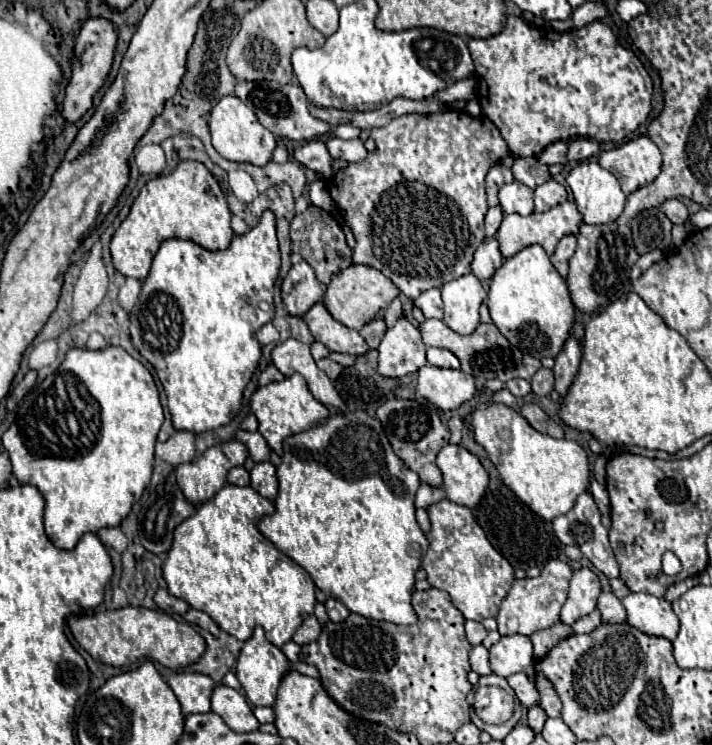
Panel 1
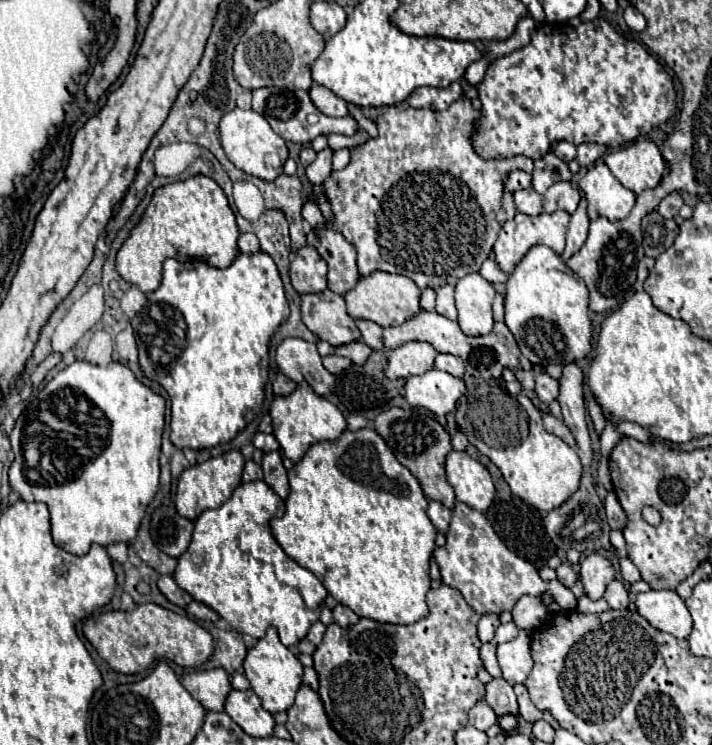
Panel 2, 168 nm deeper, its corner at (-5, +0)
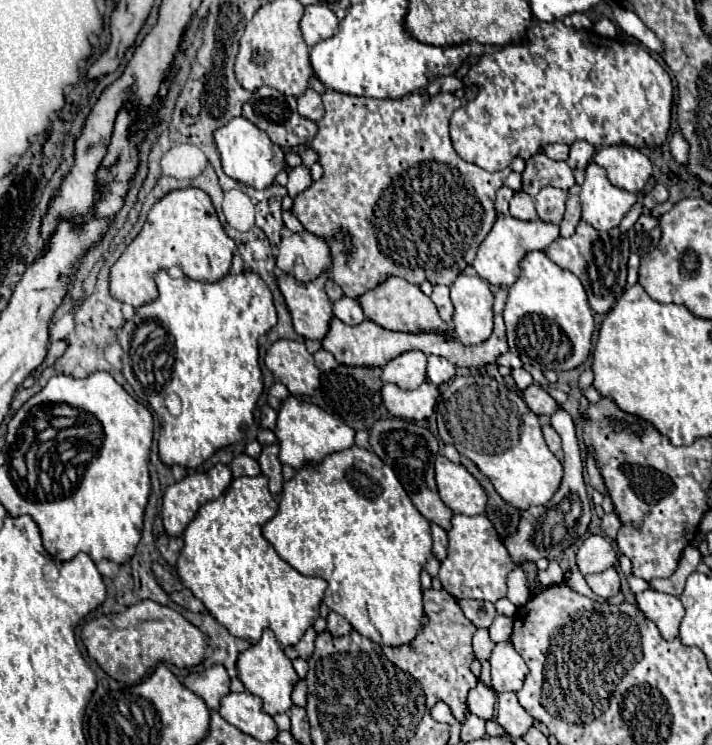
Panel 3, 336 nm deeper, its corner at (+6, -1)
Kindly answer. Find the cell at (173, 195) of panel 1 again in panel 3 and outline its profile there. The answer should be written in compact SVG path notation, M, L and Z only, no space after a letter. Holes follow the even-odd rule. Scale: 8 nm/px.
M176 189L176 191L170 191L168 195L164 195L150 209L148 219L146 219L142 231L138 233L138 237L126 247L122 257L114 263L114 267L110 271L110 295L114 299L118 299L122 303L128 303L134 309L138 309L138 307L142 307L146 303L152 303L158 297L154 275L160 269L178 265L188 279L214 283L214 281L220 281L222 277L228 275L234 253L236 253L236 243L224 233L224 229L222 229L222 225L218 221L216 209L214 209L210 197L204 191L200 191L200 189Z

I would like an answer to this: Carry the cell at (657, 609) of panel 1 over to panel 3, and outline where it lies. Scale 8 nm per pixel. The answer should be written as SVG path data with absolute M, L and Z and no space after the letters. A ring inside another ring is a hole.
M648 589L636 595L636 603L640 611L656 623L666 641L674 641L678 637L678 627L684 617L684 607L678 597Z

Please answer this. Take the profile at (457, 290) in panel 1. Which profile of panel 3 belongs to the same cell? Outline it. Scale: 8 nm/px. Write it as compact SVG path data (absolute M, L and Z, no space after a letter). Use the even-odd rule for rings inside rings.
M458 275L450 287L454 303L454 335L462 345L480 345L494 329L494 295L478 275Z

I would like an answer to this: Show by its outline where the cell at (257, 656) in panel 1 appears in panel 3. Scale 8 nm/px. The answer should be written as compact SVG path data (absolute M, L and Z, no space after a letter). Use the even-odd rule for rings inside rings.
M264 629L262 639L258 643L254 643L250 649L246 649L244 653L240 653L236 667L238 667L238 677L244 683L246 691L250 691L252 695L258 695L264 701L262 709L268 715L286 713L292 707L290 695L292 695L294 685L298 683L298 675L292 667L292 661L284 655L282 647L278 645L278 641L270 629Z

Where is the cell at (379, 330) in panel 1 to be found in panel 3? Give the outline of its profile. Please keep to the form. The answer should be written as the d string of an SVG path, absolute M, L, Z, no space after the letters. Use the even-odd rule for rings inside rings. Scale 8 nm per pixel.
M342 297L340 301L334 303L334 315L338 319L342 319L344 323L348 323L348 325L356 325L356 323L364 321L364 313L362 313L362 307L360 307L360 301L348 299L348 297Z

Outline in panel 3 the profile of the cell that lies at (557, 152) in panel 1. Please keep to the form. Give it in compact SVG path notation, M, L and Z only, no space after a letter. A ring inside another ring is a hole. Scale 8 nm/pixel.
M552 143L552 145L546 145L544 147L544 153L550 157L550 159L560 159L560 161L566 161L568 159L568 145L564 143Z

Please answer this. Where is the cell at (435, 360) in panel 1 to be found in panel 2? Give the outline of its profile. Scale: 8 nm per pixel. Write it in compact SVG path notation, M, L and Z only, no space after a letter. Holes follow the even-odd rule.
M437 354L437 358L435 358L435 368L445 370L445 372L449 372L451 376L457 376L457 378L461 378L463 372L465 372L465 366L463 366L461 358L457 358L457 356L453 356L453 354Z

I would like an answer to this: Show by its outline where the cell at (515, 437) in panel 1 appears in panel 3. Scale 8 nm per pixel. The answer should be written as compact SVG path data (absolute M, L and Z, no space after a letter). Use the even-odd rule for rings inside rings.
M482 375L454 377L440 393L440 409L442 409L442 419L438 425L440 439L444 443L454 445L460 455L466 455L470 461L474 461L482 471L482 475L486 475L492 481L494 489L506 503L524 511L532 505L548 503L552 495L558 491L564 473L562 463L548 449L542 437L538 417L526 407L526 403L516 391L508 389L504 383L498 383L492 377Z

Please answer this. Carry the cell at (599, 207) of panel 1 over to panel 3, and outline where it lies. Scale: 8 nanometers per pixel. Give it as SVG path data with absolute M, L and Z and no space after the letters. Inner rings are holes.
M590 163L586 167L586 179L580 191L582 219L598 231L618 227L622 217L638 201L638 195L614 187L608 181L604 167Z

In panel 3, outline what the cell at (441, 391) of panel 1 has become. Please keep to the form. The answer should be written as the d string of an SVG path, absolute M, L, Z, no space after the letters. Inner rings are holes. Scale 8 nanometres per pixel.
M428 381L414 391L400 389L392 383L386 383L382 387L382 403L388 409L388 413L410 421L428 419L434 413L436 397L438 397L438 389Z

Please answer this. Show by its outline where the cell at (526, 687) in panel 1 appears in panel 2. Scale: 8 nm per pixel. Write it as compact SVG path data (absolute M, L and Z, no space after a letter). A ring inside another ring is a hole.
M515 684L515 694L517 694L517 700L519 700L519 714L529 720L529 722L535 722L539 718L543 718L543 712L531 702L529 698L529 692L527 692L527 686L525 684Z

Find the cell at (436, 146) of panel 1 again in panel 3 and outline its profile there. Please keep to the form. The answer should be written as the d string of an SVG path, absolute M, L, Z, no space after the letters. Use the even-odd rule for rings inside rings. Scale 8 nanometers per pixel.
M471 86L465 88L465 95L462 98L454 97L452 93L438 93L438 95L426 95L426 93L412 93L408 95L408 99L368 99L368 97L354 97L354 95L346 95L346 93L338 93L332 89L326 89L322 95L322 103L324 103L324 117L318 121L318 133L312 139L312 143L308 145L310 149L314 149L318 153L318 163L324 169L324 175L320 181L312 183L306 191L302 191L300 195L294 197L294 205L292 205L292 213L296 215L296 219L304 225L304 229L330 239L334 235L334 231L338 229L348 229L354 241L354 253L350 257L344 255L344 247L342 243L334 241L332 243L332 257L334 257L334 267L332 267L332 279L342 287L346 297L360 297L370 289L376 289L380 283L384 283L388 277L398 275L414 285L420 285L422 281L430 281L432 285L436 283L444 283L444 285L452 285L454 279L462 273L462 269L466 265L472 263L480 243L484 241L484 237L488 235L488 231L492 229L494 221L496 221L496 209L494 209L494 199L496 199L496 191L504 185L504 179L508 177L510 171L524 171L524 161L520 157L516 157L504 171L496 171L496 173L486 173L484 169L480 169L478 165L472 165L464 159L458 157L458 153L452 147L450 135L448 135L448 123L450 117L454 113L454 109L464 106L473 100L477 93L477 87Z

